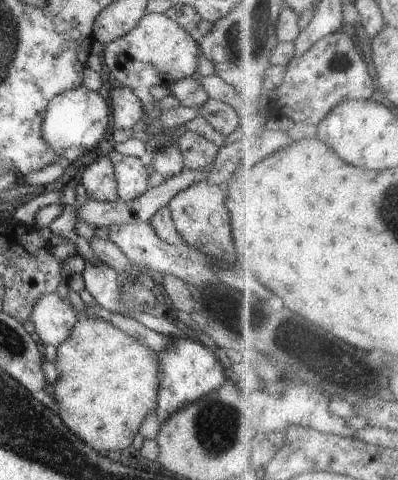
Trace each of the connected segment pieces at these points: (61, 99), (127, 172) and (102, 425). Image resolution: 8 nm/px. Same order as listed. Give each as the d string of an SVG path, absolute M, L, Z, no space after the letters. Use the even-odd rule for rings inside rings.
M80 86L74 90L61 92L48 103L42 123L42 136L59 158L66 158L71 163L105 140L108 124L110 124L108 102L98 91Z
M109 147L109 157L114 163L117 180L117 196L123 201L129 201L149 189L145 159L122 155Z
M89 316L78 321L70 336L57 347L55 368L58 380L49 388L54 399L54 412L75 437L97 453L128 448L138 434L141 421L157 407L159 370L157 352L138 339L128 336L110 322Z

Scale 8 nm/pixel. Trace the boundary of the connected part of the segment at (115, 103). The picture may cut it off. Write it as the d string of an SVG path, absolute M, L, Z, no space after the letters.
M115 85L110 92L112 122L116 129L130 129L145 116L145 109L140 98L129 85Z

